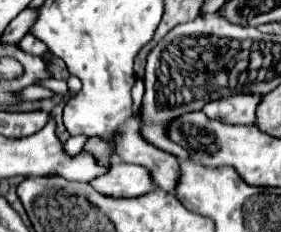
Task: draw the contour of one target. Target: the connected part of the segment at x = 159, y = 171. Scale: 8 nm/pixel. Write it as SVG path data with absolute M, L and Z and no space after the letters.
M129 117L125 125L115 131L115 155L125 163L145 167L159 189L167 193L173 193L177 189L181 171L177 157L145 143L139 133L139 125L133 117Z

